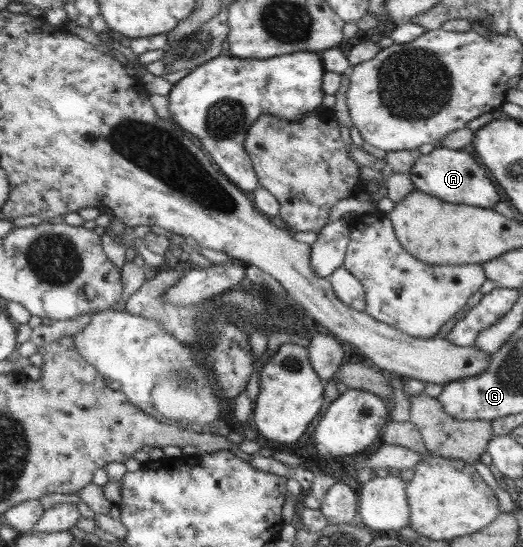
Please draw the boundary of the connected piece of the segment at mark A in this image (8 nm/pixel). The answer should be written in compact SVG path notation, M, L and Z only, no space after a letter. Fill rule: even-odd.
M438 146L426 155L420 154L409 174L416 190L452 204L488 209L493 208L500 201L498 191L486 171L463 149L455 150Z

